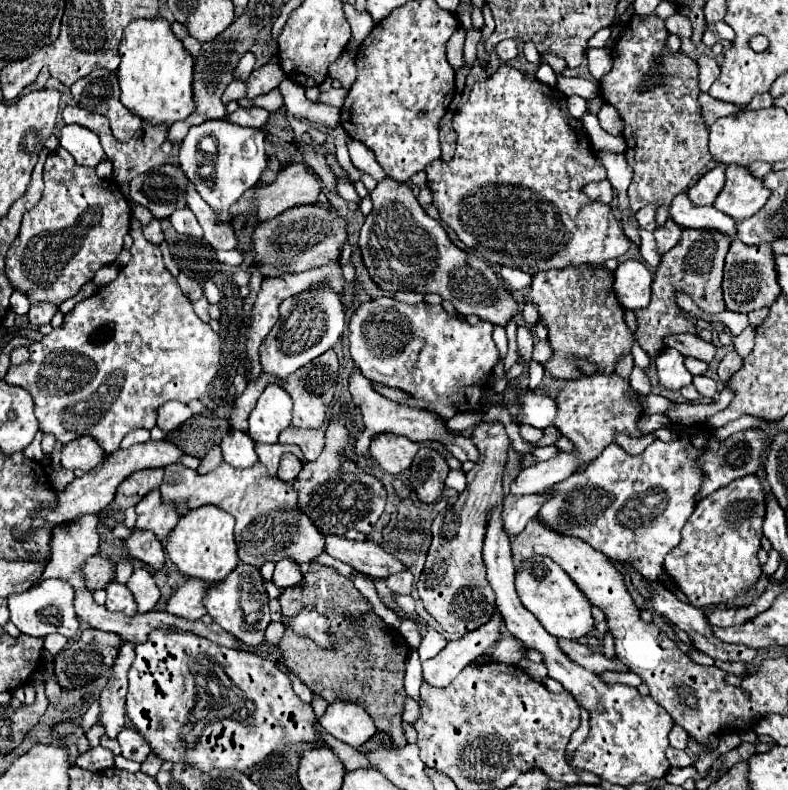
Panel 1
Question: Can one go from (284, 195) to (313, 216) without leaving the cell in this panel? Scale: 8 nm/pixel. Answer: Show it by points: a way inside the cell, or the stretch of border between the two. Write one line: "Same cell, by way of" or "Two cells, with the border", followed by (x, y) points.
Two cells, with the border (258, 222), (263, 222), (278, 217), (280, 214), (282, 214), (282, 212), (287, 212), (287, 209), (292, 209), (301, 205), (319, 204)

